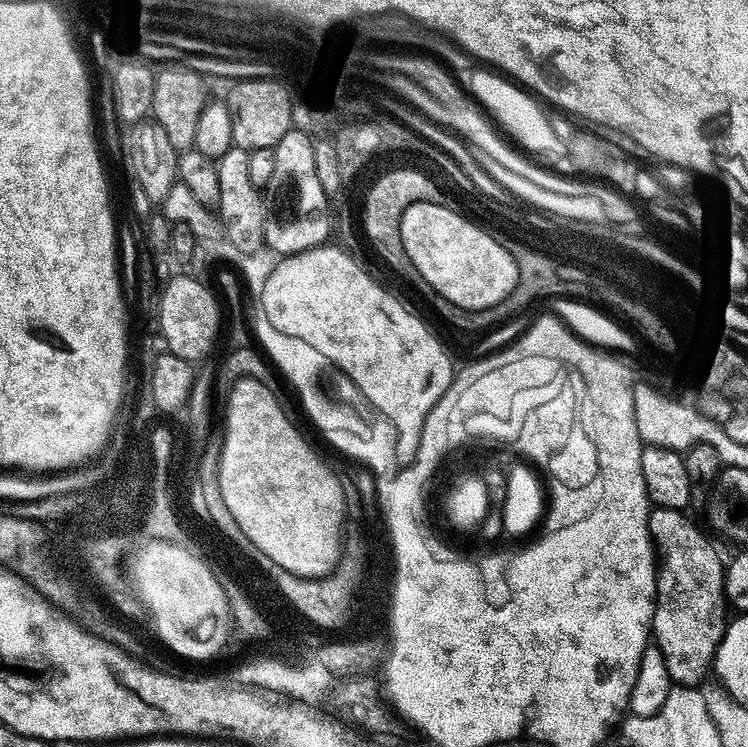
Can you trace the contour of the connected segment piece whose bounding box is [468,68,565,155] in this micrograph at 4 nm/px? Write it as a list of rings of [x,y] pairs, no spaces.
[[[477,68],[470,76],[469,93],[477,103],[485,108],[487,113],[506,130],[505,135],[518,145],[523,151],[533,154],[560,154],[565,153],[562,138],[546,118],[543,110],[536,104],[537,99],[523,87],[511,79],[496,73],[488,68]]]

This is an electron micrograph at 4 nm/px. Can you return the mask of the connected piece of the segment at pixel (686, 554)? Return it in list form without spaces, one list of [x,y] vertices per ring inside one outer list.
[[[658,507],[649,514],[649,534],[658,557],[656,609],[650,636],[666,658],[666,670],[676,686],[699,685],[699,680],[713,671],[716,651],[730,623],[724,595],[725,561],[720,561],[715,546],[688,514],[678,508]]]

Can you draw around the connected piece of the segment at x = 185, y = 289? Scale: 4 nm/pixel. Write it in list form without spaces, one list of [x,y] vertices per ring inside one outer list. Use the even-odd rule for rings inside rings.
[[[183,272],[173,275],[161,289],[160,295],[160,317],[158,328],[162,330],[162,336],[166,342],[167,351],[173,352],[178,358],[189,362],[200,362],[212,352],[212,346],[218,334],[220,322],[220,308],[211,290],[204,286],[199,277],[187,276]]]

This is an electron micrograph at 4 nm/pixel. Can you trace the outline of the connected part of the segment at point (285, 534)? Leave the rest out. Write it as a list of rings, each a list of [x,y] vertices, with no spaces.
[[[239,380],[239,382],[230,389],[228,396],[228,421],[224,424],[224,445],[220,448],[220,500],[224,503],[223,511],[234,518],[237,523],[238,532],[246,534],[266,558],[278,562],[283,570],[290,570],[290,574],[307,576],[309,578],[319,578],[327,576],[333,572],[342,555],[342,529],[346,523],[346,507],[342,486],[339,485],[339,478],[335,471],[328,469],[328,464],[304,441],[304,436],[298,429],[292,425],[290,417],[284,413],[284,408],[280,405],[278,397],[272,393],[273,389],[267,384],[257,380]]]

